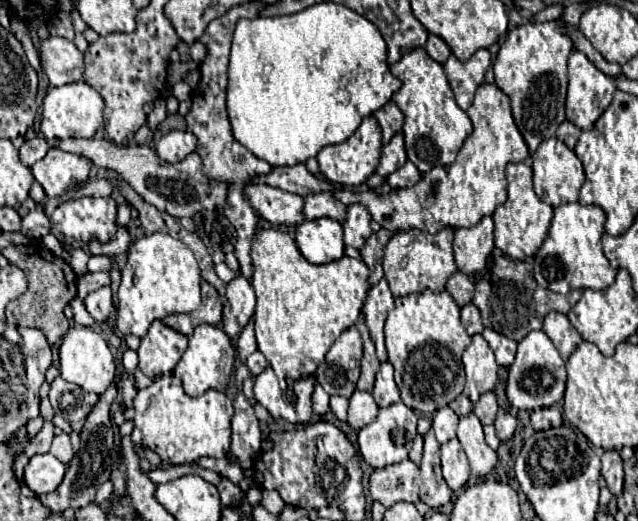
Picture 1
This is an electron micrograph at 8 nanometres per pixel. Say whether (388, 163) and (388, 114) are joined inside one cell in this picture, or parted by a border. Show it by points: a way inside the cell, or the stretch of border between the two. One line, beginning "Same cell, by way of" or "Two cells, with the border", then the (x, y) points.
Two cells, with the border (382, 146), (387, 145), (387, 143), (389, 143), (389, 141), (391, 141), (391, 139), (397, 133), (402, 132)

